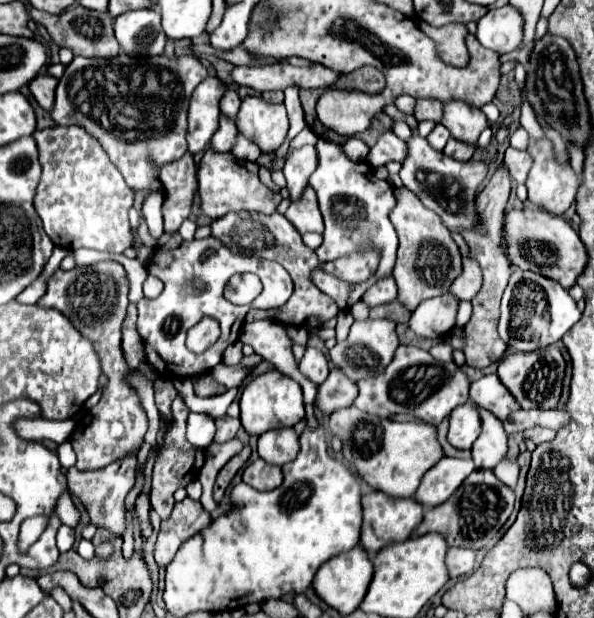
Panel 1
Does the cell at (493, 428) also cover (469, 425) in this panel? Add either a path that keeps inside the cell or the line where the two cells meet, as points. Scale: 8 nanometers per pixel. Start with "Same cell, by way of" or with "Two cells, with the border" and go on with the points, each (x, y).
Two cells, with the border (471, 450), (482, 429), (482, 423), (480, 422), (476, 406)

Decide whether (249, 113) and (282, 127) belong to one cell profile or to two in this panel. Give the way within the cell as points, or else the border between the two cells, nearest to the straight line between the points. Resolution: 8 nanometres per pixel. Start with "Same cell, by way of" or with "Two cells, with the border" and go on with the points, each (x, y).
Same cell, by way of (255, 115)

